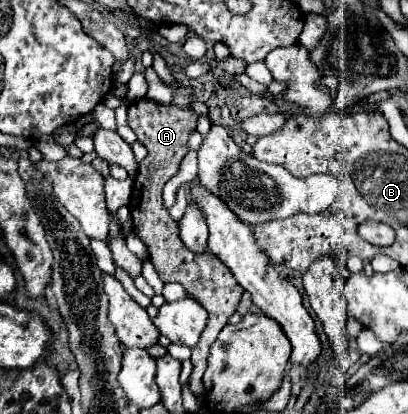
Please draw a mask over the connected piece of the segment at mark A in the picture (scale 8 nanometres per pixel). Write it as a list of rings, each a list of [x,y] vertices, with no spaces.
[[[139,98],[129,104],[127,108],[127,126],[137,134],[137,140],[147,148],[147,158],[139,162],[139,170],[135,176],[135,188],[133,188],[133,200],[129,204],[131,220],[133,220],[133,234],[141,238],[141,242],[149,250],[149,258],[163,282],[179,282],[187,288],[187,294],[197,300],[207,312],[209,318],[207,326],[201,335],[201,340],[191,350],[191,362],[193,372],[189,376],[189,388],[193,394],[203,392],[203,372],[207,366],[209,346],[215,342],[219,330],[227,324],[227,318],[237,310],[237,304],[241,300],[243,288],[233,278],[231,270],[211,252],[195,254],[179,238],[177,222],[169,216],[167,208],[163,206],[161,190],[167,180],[171,180],[179,172],[179,164],[183,156],[187,154],[187,136],[197,124],[197,114],[191,110],[181,110],[177,106],[163,106],[157,104],[151,98]]]

